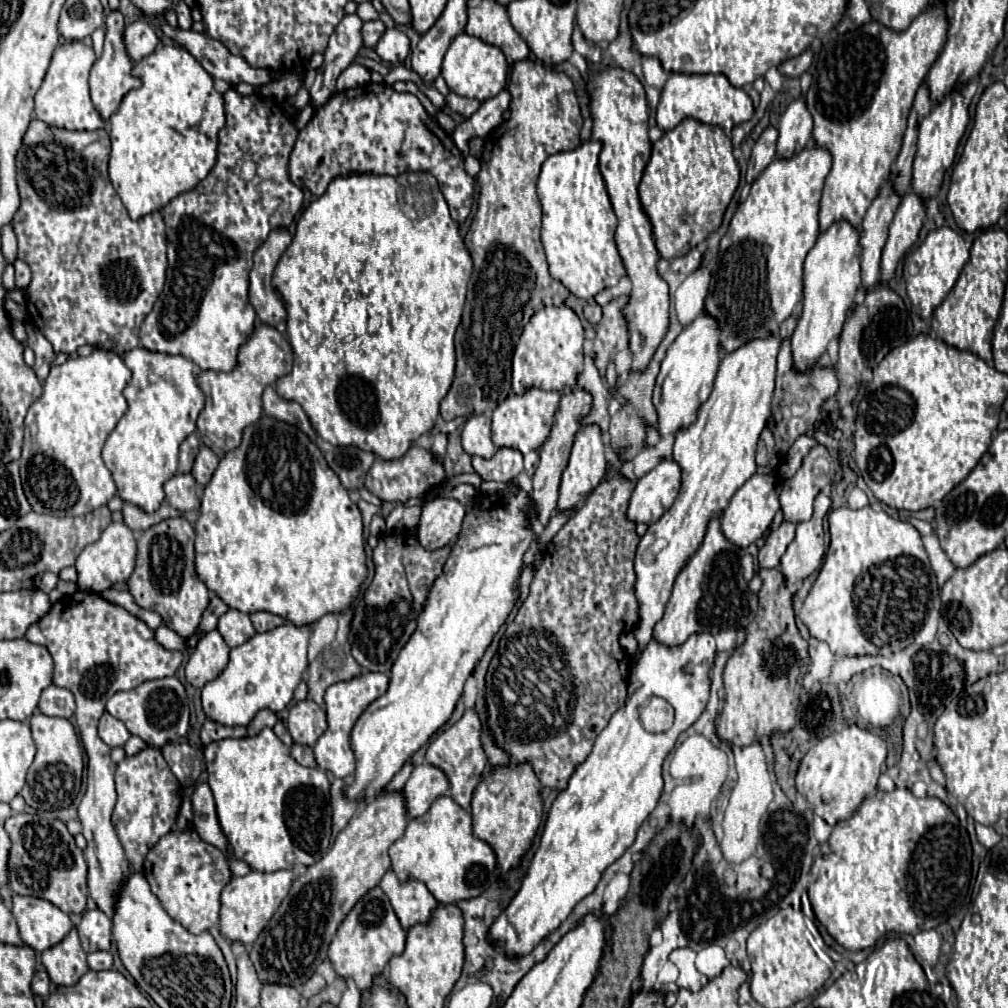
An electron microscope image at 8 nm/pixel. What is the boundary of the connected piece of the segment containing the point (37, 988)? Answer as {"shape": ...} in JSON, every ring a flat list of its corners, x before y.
{"shape":[[38,971,34,975,34,979,32,979,32,991,36,995,42,995,42,997,46,997,50,993,50,977,48,977,46,971]]}

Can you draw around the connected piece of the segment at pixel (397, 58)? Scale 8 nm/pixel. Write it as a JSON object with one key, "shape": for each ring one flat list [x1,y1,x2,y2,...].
{"shape":[[386,29,376,45,380,59,392,67,400,65,410,53,410,39,398,29]]}

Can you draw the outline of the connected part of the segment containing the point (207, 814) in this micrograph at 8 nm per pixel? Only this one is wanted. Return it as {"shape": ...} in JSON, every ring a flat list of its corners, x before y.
{"shape":[[198,783,194,793,192,793,192,811,194,811,194,819,192,819,192,827,194,831,210,845,222,849,222,851,230,851,226,837,218,825,218,817,216,817,216,807,214,807,214,797,212,791,208,787,208,783]]}

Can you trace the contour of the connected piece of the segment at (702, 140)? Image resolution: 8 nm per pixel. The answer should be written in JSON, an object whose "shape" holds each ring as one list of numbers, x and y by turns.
{"shape":[[684,119,676,129,666,131,664,137,652,145,650,163,646,165,642,183,638,187,640,203,646,215,650,217,656,249,660,251,660,255,664,259,682,257,698,243,706,241,708,235,722,225,724,211,738,187,738,181,740,181,740,169,732,155,732,143,720,127,704,125,694,119]]}

